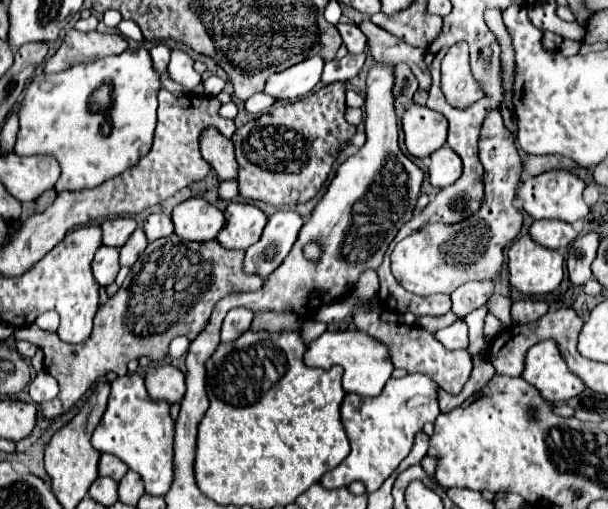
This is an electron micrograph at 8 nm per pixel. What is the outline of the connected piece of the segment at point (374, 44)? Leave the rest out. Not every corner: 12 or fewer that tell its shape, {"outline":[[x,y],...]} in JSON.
{"outline":[[359,23],[369,53],[381,63],[407,63],[429,91],[431,77],[423,49],[371,23]]}

